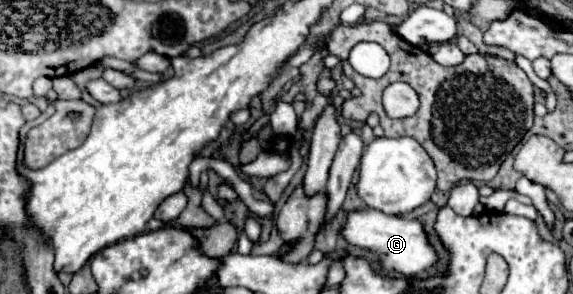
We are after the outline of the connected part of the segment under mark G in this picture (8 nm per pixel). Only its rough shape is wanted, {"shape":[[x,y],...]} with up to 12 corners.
{"shape":[[350,210],[338,234],[384,272],[438,262],[420,220]]}

